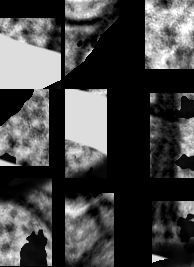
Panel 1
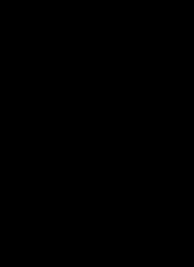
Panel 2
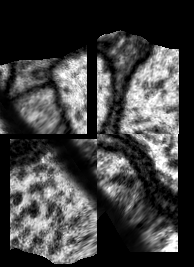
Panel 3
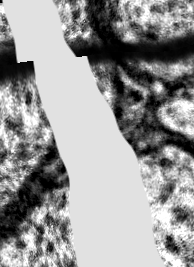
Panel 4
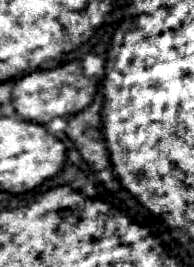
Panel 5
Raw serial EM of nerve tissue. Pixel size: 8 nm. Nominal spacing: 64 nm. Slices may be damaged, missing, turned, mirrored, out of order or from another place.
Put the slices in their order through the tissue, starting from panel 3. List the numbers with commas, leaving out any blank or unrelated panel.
3, 5, 4, 1

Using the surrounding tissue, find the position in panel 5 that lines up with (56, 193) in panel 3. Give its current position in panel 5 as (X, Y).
(166, 51)

